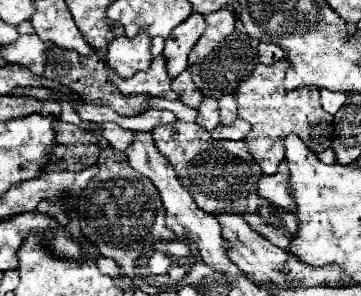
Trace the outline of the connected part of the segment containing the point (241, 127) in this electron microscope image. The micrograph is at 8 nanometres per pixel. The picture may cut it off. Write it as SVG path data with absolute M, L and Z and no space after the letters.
M237 119L233 125L219 125L215 131L213 131L213 139L245 139L247 131L251 131L251 125L247 125L247 121L243 119Z

